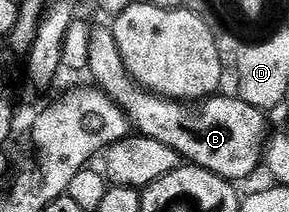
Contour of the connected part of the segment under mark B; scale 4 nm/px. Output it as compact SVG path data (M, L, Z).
M98 25L92 29L88 71L95 81L92 83L123 109L128 123L134 129L136 126L139 129L136 131L142 137L169 144L169 148L176 150L190 165L200 166L202 170L208 170L237 184L264 161L265 139L269 134L267 122L263 119L266 118L264 111L238 96L212 96L190 104L180 104L143 89L125 68L123 57L115 43L114 29L107 27L106 30Z

